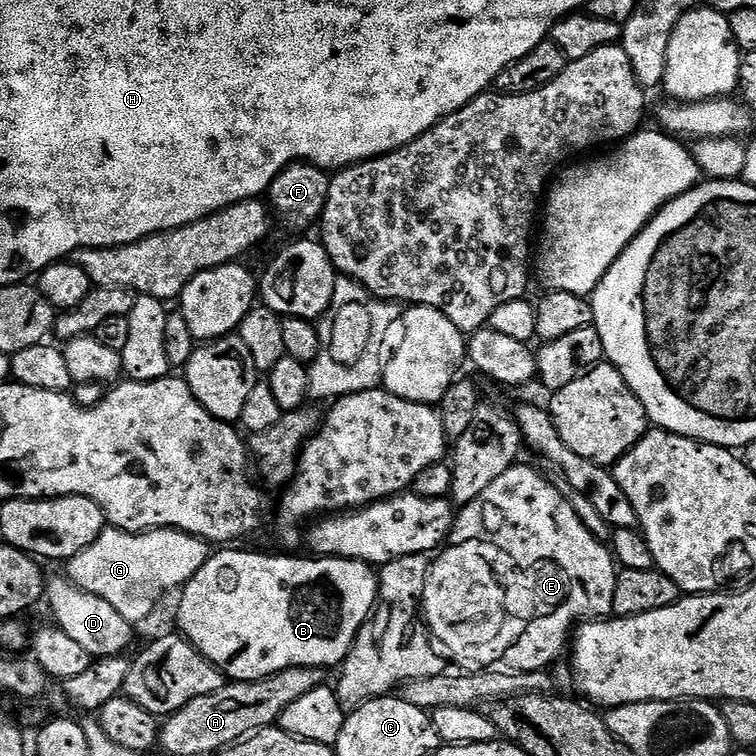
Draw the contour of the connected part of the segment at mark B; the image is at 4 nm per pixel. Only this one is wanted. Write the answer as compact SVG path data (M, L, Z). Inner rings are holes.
M216 550L209 555L208 561L184 585L180 596L180 609L176 612L176 620L180 623L179 635L182 635L201 652L214 666L218 666L229 681L261 680L275 672L287 668L306 666L331 670L349 659L349 652L360 627L367 623L378 604L378 576L373 565L364 564L361 560L341 560L339 558L311 558L312 560L295 560L292 556L263 556L260 552L228 552L232 550Z

